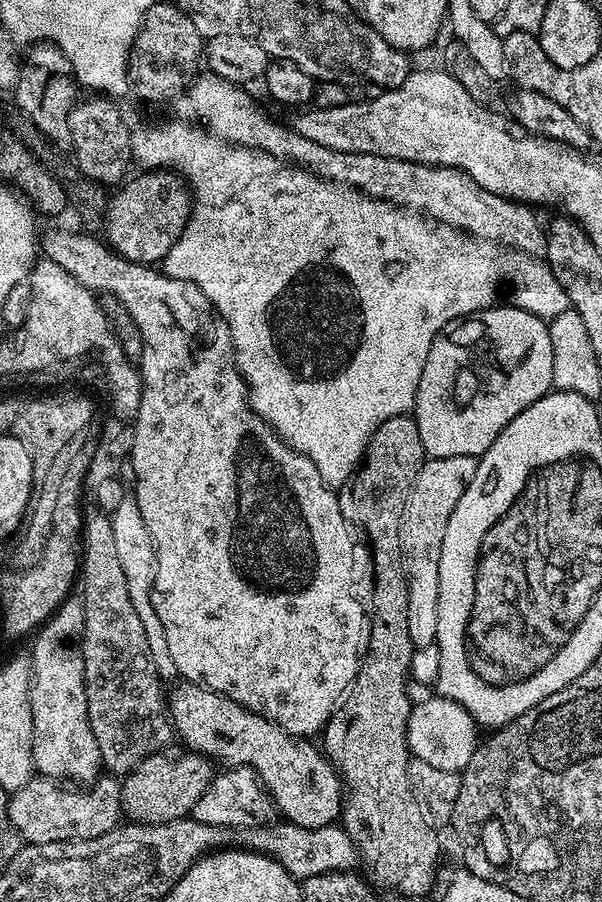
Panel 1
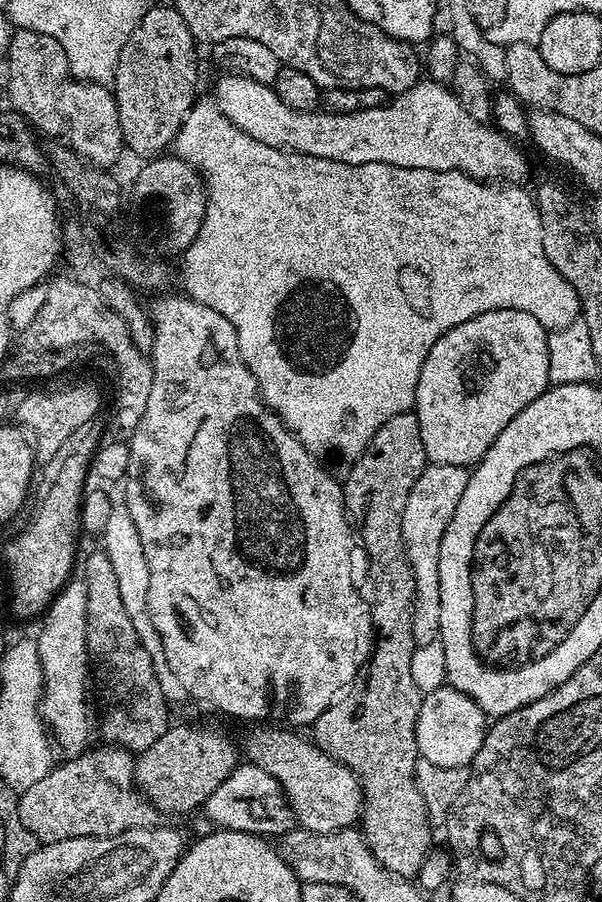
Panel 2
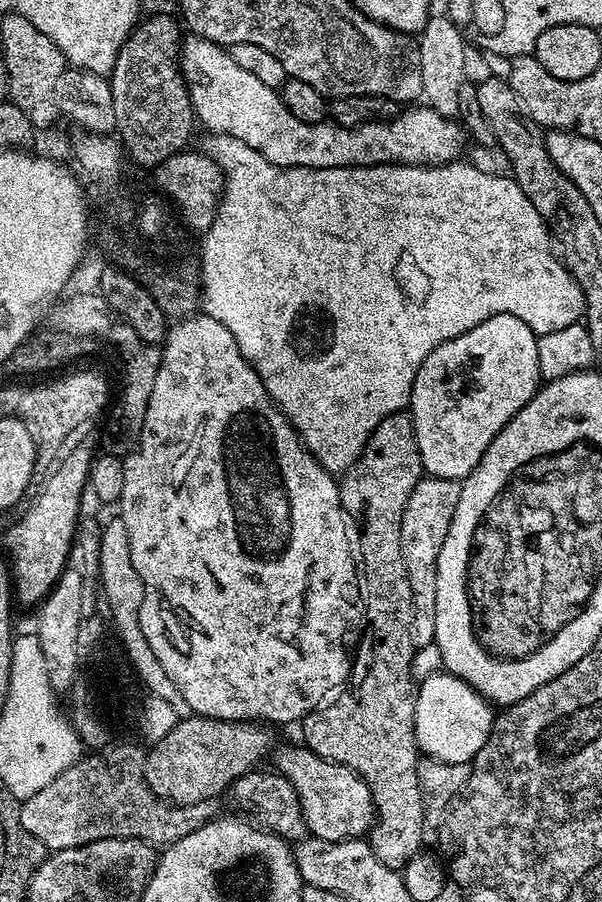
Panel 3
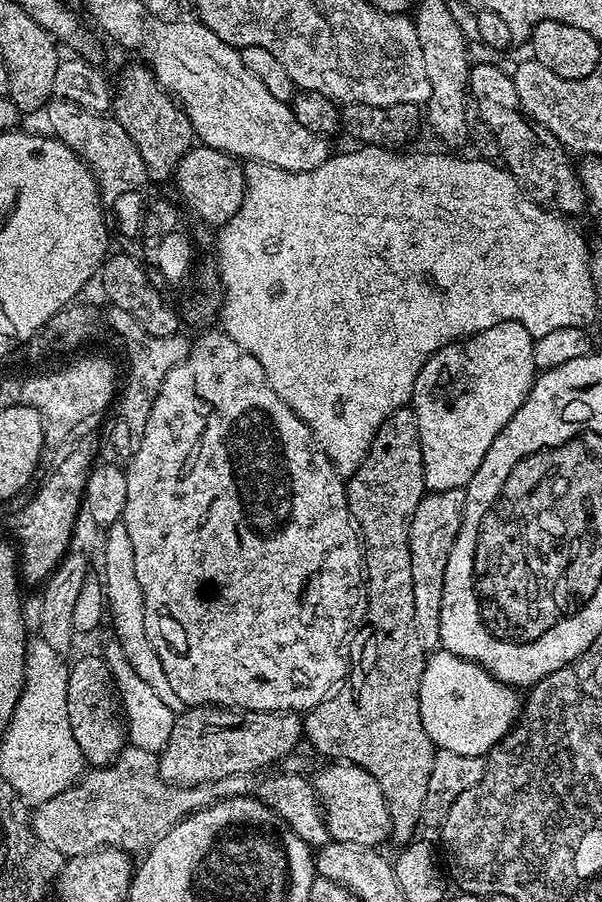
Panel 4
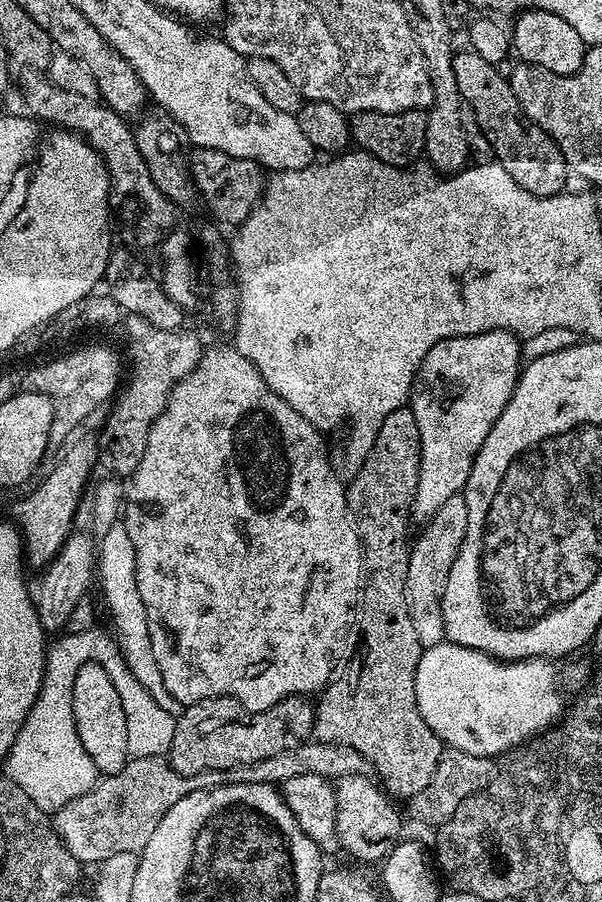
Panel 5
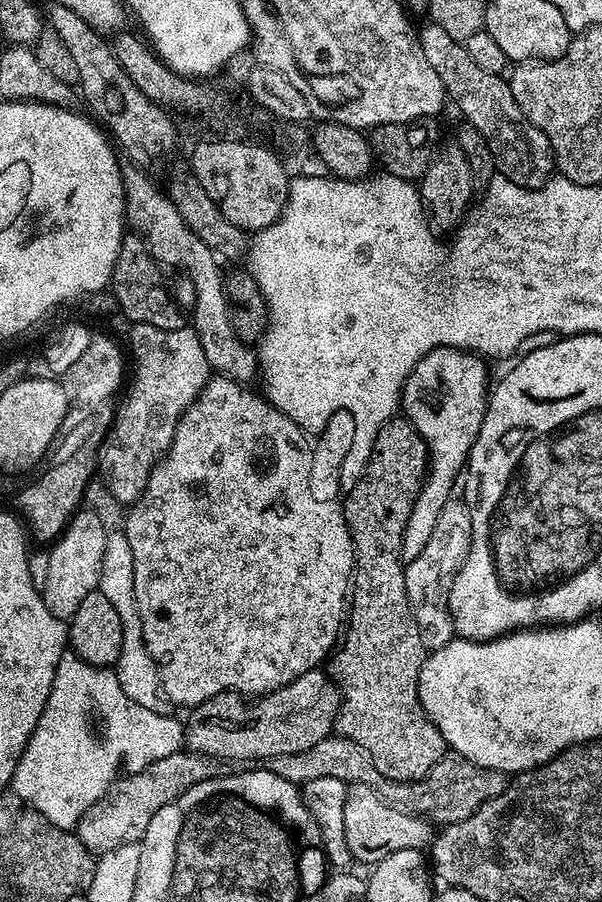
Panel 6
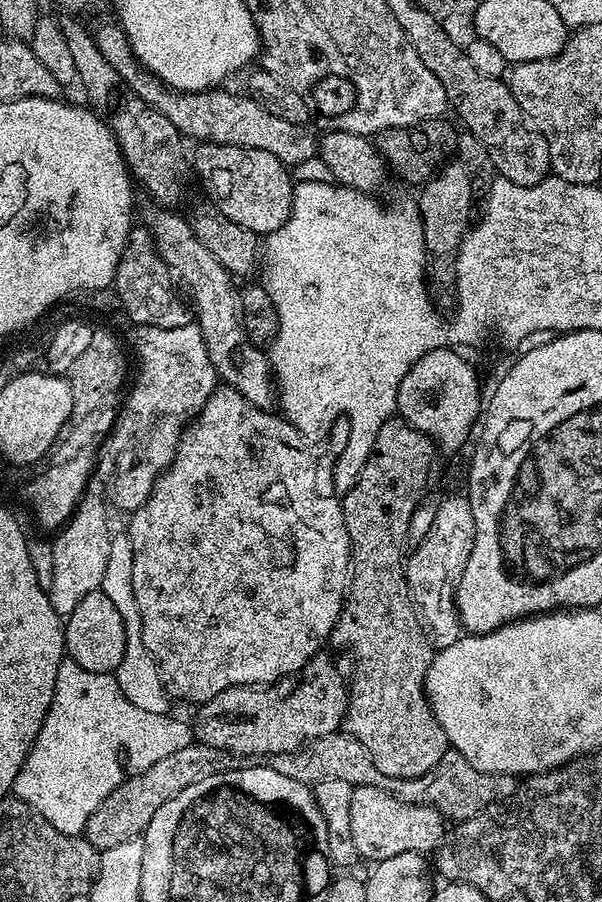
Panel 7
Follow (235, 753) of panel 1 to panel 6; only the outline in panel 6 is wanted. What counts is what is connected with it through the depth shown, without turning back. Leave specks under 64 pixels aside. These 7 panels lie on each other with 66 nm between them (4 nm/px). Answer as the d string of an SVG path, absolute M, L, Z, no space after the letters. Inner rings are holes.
M352 784L346 794L346 846L350 846L353 861L360 860L367 866L375 866L380 860L398 850L427 849L434 839L429 821L406 814L388 803L369 784Z

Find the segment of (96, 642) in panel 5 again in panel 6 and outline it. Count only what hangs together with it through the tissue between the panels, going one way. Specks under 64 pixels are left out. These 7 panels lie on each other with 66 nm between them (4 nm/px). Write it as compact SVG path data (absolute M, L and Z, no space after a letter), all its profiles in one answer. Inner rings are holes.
M122 690L115 693L115 700L106 705L112 722L106 726L106 750L114 758L124 759L125 773L131 774L148 768L158 758L166 758L171 752L181 751L184 744L184 724L176 721L175 715L158 714L154 710L146 710L138 702L131 700Z

